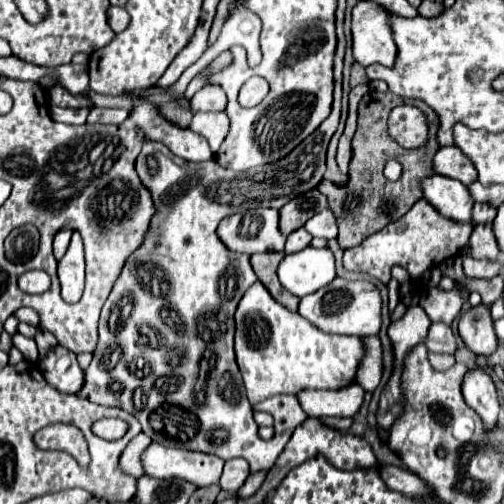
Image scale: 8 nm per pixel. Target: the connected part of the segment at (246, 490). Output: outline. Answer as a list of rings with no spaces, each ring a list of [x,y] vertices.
[[[250,473],[250,477],[246,479],[246,483],[242,485],[242,489],[238,489],[238,497],[246,499],[246,497],[254,495],[258,491],[258,487],[262,485],[264,477],[266,477],[266,473]]]

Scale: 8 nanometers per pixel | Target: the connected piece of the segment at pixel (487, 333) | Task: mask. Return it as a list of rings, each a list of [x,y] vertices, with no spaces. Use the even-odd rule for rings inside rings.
[[[482,305],[472,307],[464,315],[460,315],[458,335],[474,355],[486,355],[488,357],[498,347],[498,337],[494,333],[490,311]]]

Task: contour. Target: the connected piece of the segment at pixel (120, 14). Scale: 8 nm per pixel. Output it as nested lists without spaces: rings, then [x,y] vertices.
[[[110,7],[108,9],[108,21],[112,21],[114,33],[120,33],[128,25],[128,13],[124,11],[124,7]]]

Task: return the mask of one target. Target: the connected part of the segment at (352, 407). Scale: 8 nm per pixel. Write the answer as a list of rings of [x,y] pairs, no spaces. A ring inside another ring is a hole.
[[[358,383],[348,385],[346,389],[334,391],[302,391],[298,395],[302,399],[302,407],[308,417],[352,417],[364,399],[364,389]]]

